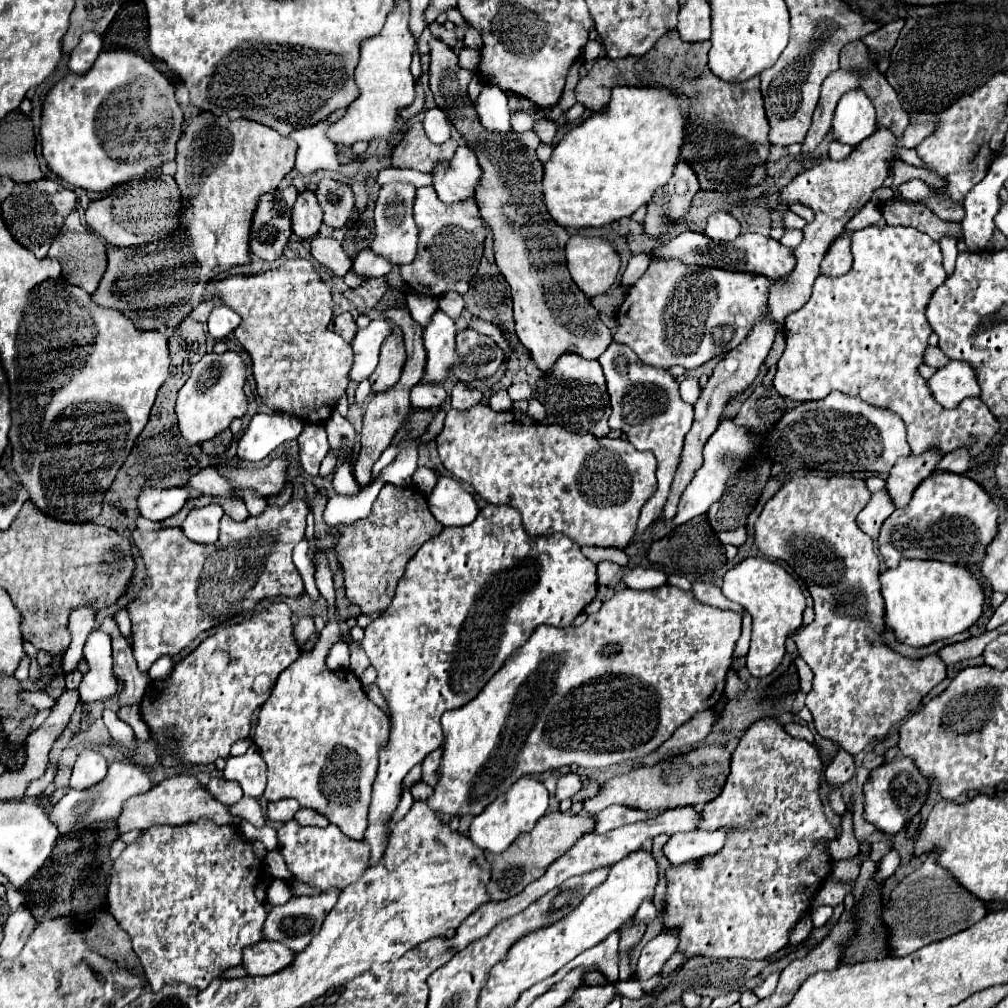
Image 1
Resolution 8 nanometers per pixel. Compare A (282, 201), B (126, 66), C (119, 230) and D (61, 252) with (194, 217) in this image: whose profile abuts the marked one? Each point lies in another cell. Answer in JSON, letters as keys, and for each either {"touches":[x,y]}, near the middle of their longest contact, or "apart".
{"A":{"touches":[254,214]},"B":{"touches":[179,139]},"C":{"touches":[176,224]},"D":{"touches":[105,271]}}

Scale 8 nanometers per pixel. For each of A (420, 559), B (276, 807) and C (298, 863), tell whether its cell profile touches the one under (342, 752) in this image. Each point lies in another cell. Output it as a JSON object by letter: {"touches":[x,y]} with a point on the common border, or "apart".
{"A":{"touches":[376,773]},"B":{"touches":[287,797]},"C":{"touches":[345,834]}}

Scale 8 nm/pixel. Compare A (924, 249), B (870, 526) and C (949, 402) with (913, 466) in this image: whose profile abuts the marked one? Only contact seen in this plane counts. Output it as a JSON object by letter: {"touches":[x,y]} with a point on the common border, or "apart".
{"A":{"touches":[926,450]},"B":{"touches":[889,497]},"C":"apart"}

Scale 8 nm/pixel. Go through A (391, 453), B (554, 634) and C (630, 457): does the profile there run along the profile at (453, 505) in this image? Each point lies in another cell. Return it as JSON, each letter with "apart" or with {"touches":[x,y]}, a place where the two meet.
{"A":"apart","B":"apart","C":{"touches":[454,477]}}

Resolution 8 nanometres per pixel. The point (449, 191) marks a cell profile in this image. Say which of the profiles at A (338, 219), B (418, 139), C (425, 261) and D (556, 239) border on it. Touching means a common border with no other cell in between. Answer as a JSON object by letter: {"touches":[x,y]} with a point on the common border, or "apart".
{"A":"apart","B":{"touches":[446,160]},"C":{"touches":[446,202]},"D":{"touches":[478,165]}}

